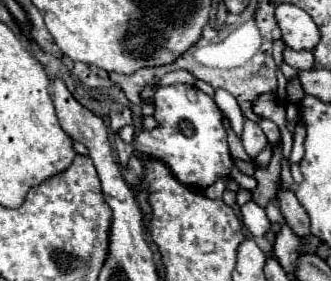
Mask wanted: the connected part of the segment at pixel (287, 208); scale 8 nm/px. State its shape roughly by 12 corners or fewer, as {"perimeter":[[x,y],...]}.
{"perimeter":[[279,188],[277,204],[297,236],[309,234],[309,216],[293,190]]}

